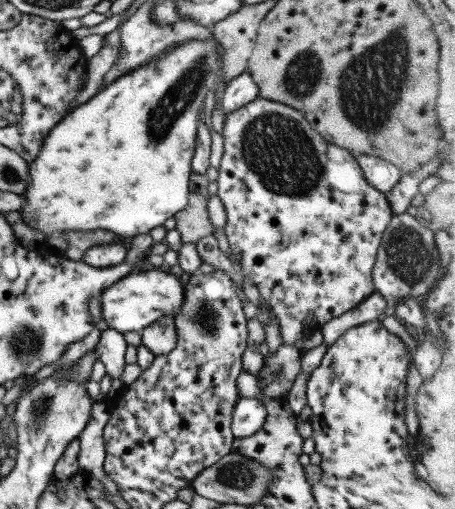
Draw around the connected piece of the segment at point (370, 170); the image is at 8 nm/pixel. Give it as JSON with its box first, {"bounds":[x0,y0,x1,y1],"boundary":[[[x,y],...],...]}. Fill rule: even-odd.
{"bounds":[353,153,402,192],"boundary":[[[353,153],[353,158],[360,166],[362,176],[368,185],[378,191],[385,192],[392,189],[402,175],[400,168],[376,156]]]}

